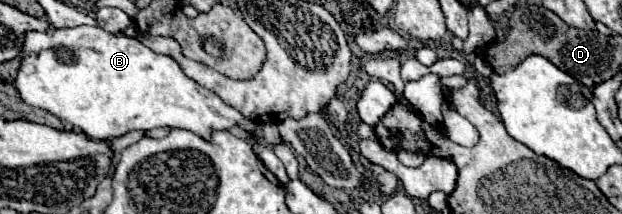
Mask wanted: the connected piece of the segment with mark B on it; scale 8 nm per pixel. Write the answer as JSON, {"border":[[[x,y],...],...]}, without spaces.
{"border":[[[88,25],[66,31],[50,27],[44,33],[26,33],[24,57],[18,71],[16,87],[20,91],[20,97],[28,105],[50,111],[64,123],[76,125],[90,139],[98,141],[112,141],[116,137],[126,135],[128,131],[148,131],[156,127],[186,129],[210,141],[210,135],[214,131],[228,131],[234,125],[244,127],[248,133],[254,133],[254,129],[258,127],[256,121],[244,117],[240,111],[226,105],[214,91],[186,77],[172,57],[154,53],[134,37],[130,39],[124,35],[112,35],[100,27]]]}

